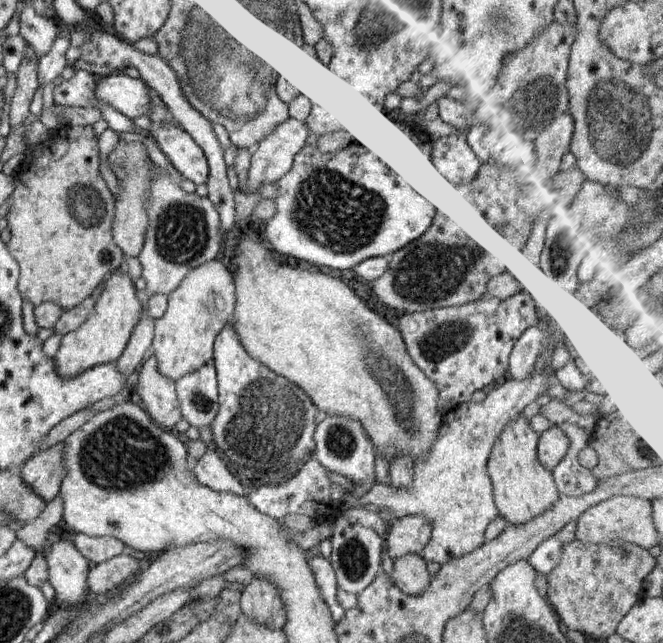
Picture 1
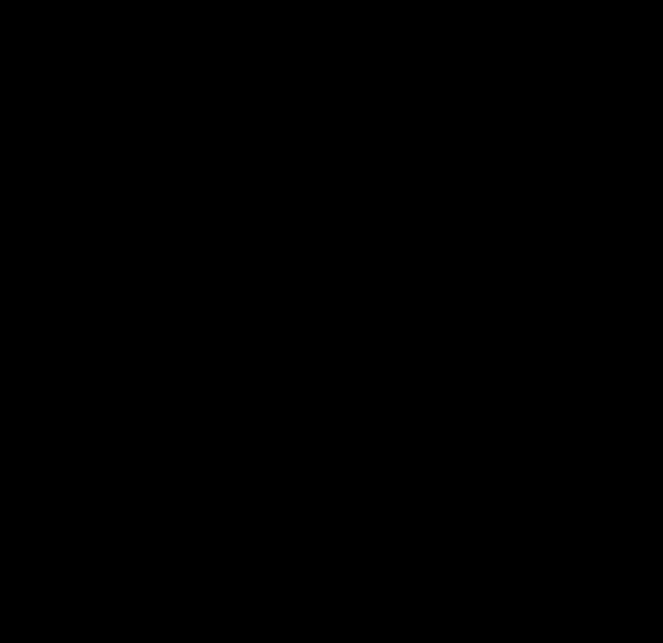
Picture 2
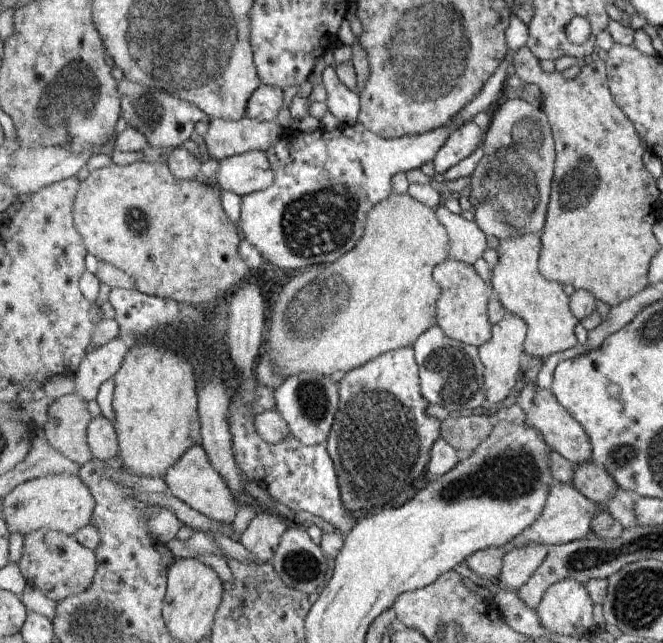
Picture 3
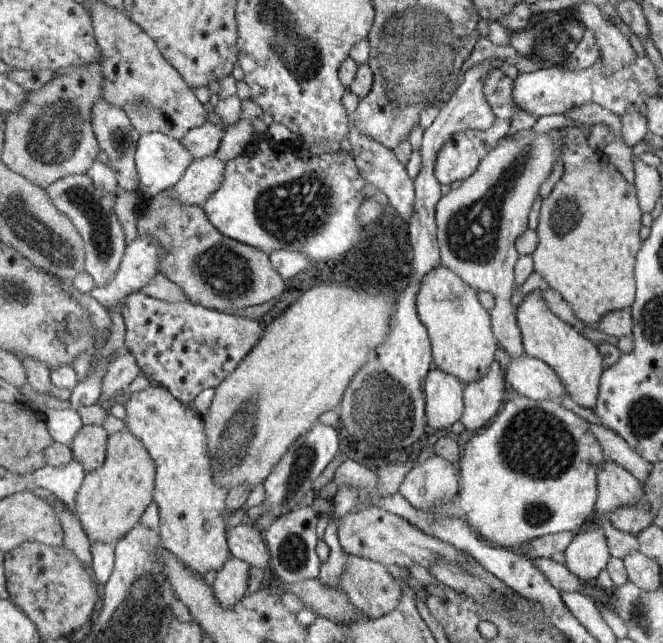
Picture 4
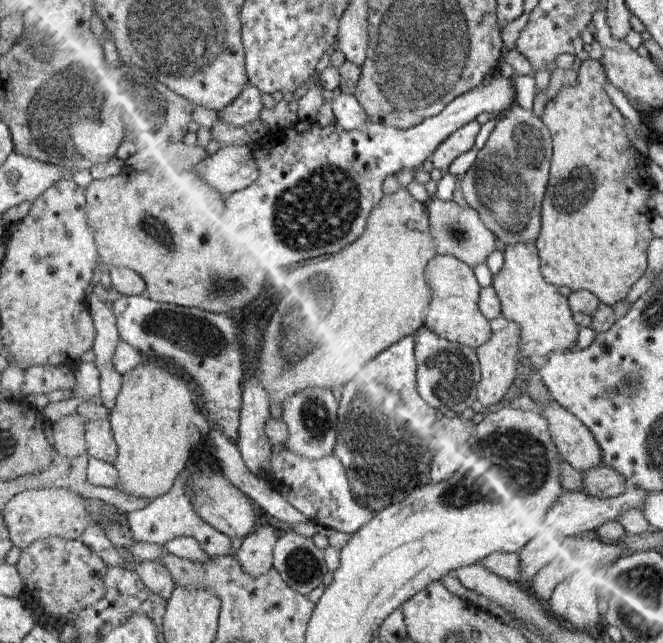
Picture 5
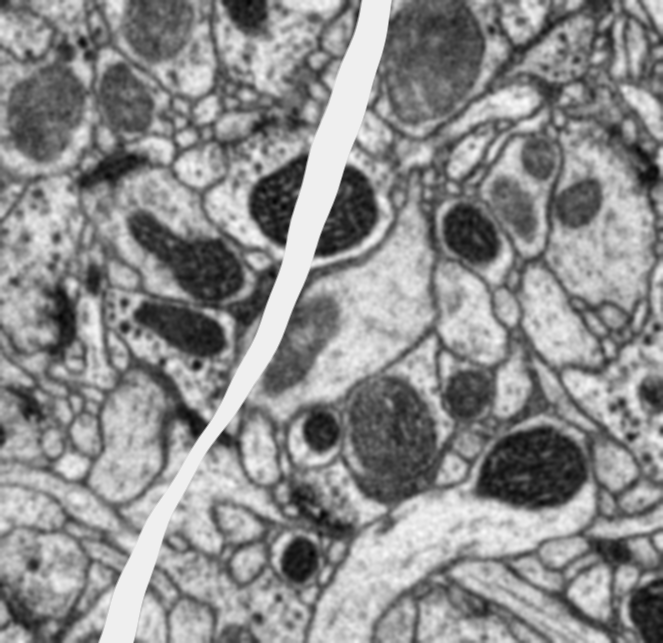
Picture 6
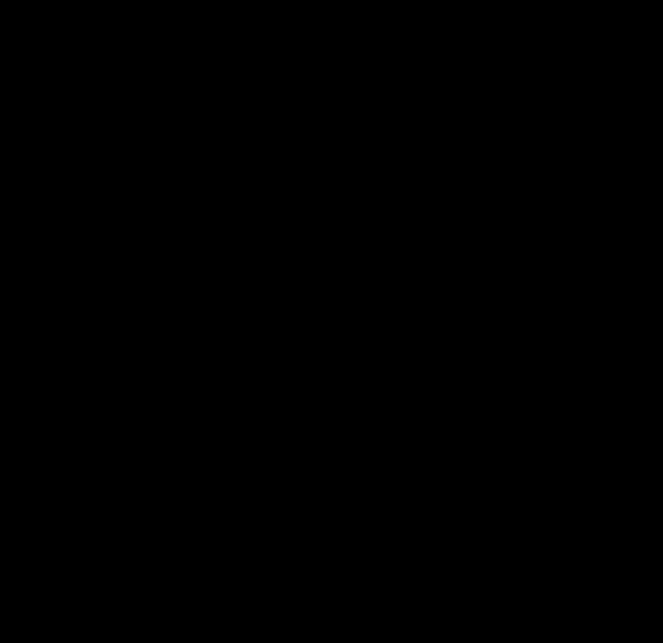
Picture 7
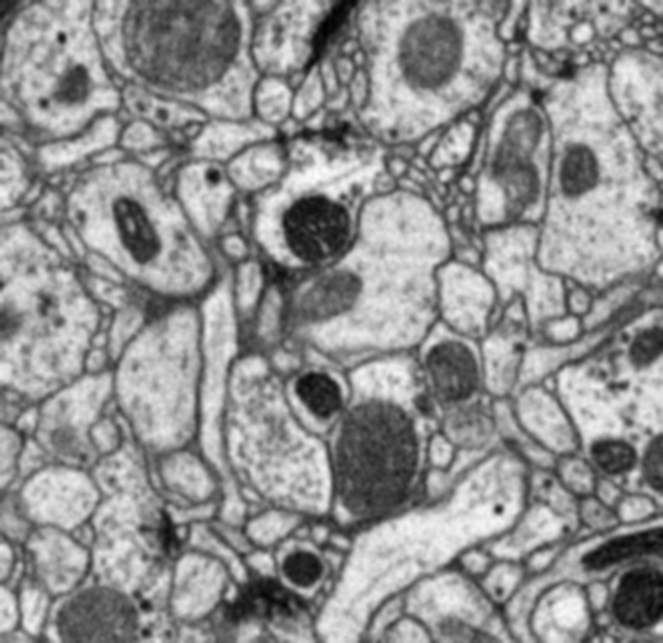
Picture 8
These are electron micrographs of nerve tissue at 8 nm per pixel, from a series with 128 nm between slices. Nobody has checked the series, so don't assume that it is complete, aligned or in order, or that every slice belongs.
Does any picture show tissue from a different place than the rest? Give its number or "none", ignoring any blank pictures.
none

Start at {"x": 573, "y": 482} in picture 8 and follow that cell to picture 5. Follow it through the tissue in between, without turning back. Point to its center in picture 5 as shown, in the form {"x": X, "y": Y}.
{"x": 603, "y": 482}

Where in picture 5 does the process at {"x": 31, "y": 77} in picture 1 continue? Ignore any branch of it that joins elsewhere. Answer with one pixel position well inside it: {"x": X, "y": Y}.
{"x": 619, "y": 13}

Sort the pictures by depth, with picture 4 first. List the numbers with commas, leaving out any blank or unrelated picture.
4, 1, 6, 5, 3, 8

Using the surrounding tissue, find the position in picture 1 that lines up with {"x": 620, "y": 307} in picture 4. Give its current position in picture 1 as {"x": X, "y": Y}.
{"x": 35, "y": 303}

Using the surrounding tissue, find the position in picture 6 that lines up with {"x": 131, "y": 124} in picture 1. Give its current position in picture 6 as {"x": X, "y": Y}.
{"x": 528, "y": 126}

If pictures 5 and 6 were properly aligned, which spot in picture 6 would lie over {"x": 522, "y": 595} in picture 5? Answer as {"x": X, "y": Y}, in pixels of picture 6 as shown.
{"x": 533, "y": 596}

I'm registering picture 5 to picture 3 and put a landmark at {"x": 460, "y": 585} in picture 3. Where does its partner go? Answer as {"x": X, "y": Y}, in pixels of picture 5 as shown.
{"x": 464, "y": 589}

